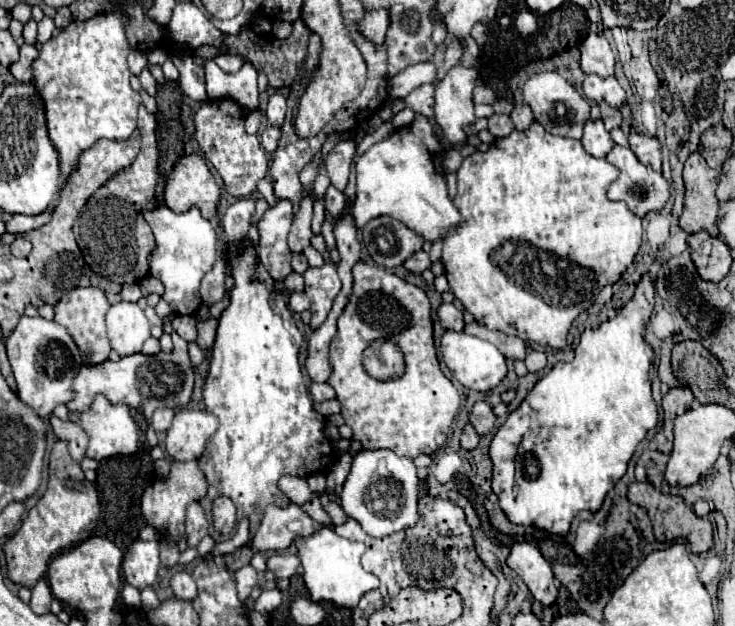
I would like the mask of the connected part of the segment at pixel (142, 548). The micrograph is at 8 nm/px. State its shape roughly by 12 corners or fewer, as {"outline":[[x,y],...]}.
{"outline":[[135,540],[125,580],[143,590],[157,580],[159,544]]}

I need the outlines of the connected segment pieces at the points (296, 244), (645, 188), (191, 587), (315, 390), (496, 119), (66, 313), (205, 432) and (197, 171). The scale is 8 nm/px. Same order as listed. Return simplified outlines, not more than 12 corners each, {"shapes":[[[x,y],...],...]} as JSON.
{"shapes":[[[303,198],[293,216],[289,248],[303,252],[313,236],[313,200]],[[629,148],[607,160],[621,170],[609,200],[643,218],[669,200],[669,182]],[[179,570],[171,578],[171,590],[181,600],[197,596],[195,580]],[[315,384],[311,392],[315,402],[333,400],[335,392],[329,384]],[[505,114],[489,118],[489,132],[495,138],[509,136],[513,122]],[[73,288],[55,304],[85,364],[109,358],[99,288]],[[205,408],[175,410],[165,438],[167,454],[197,460],[217,416]],[[199,154],[167,174],[165,204],[211,220],[219,186]]]}

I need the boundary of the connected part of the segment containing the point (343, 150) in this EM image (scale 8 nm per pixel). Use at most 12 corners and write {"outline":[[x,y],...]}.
{"outline":[[337,142],[325,158],[331,184],[347,186],[355,142]]}

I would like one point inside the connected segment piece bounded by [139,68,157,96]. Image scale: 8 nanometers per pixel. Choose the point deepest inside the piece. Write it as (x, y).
(147, 82)

